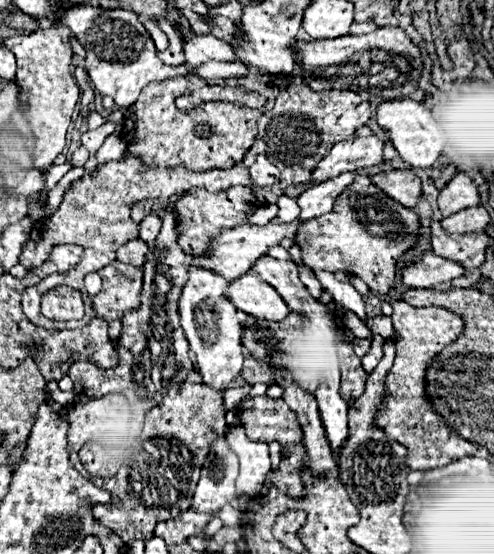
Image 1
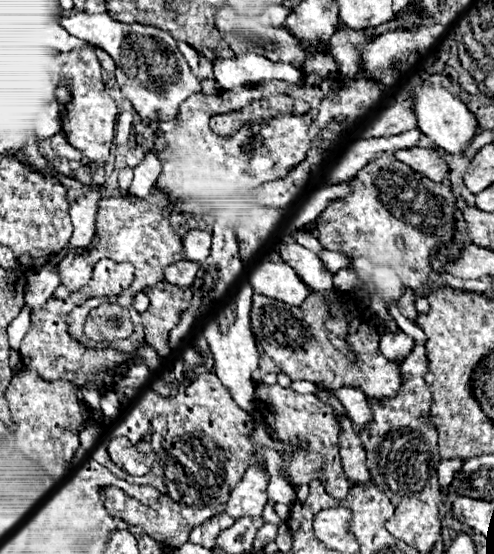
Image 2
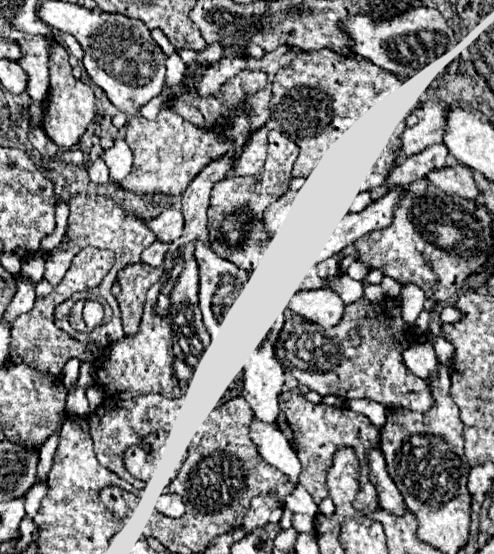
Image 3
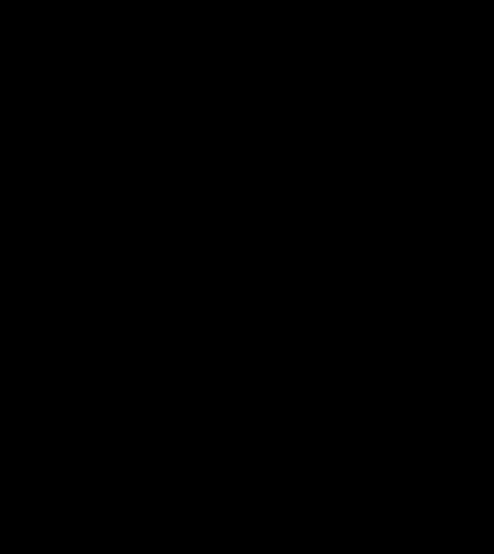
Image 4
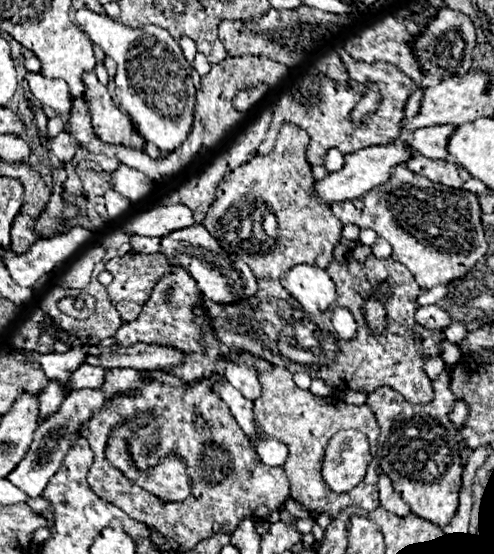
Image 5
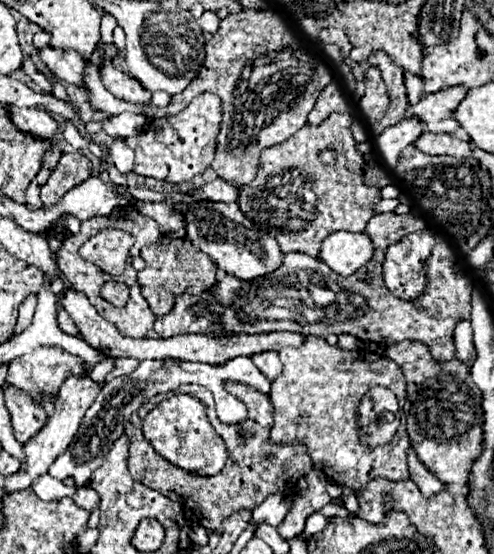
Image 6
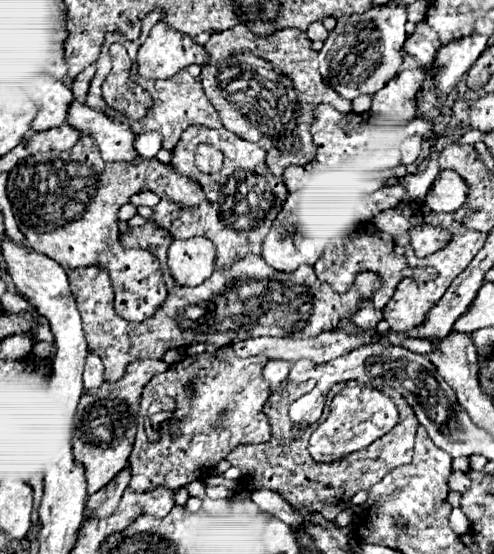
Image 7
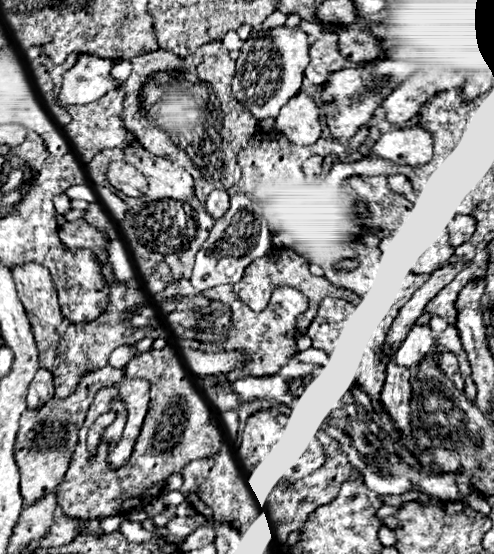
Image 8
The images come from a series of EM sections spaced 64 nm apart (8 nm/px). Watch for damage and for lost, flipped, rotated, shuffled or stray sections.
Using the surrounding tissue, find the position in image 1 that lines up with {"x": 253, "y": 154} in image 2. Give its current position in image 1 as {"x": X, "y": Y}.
{"x": 208, "y": 138}

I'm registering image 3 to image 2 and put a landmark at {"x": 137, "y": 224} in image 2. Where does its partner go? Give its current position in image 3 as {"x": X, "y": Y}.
{"x": 115, "y": 213}

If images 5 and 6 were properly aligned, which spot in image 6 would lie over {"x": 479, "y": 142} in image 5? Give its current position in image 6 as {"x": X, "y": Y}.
{"x": 479, "y": 110}

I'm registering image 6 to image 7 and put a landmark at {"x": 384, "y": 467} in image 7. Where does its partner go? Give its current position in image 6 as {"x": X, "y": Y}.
{"x": 159, "y": 480}

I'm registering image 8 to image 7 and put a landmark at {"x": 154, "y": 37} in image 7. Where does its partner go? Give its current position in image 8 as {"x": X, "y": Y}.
{"x": 82, "y": 66}

